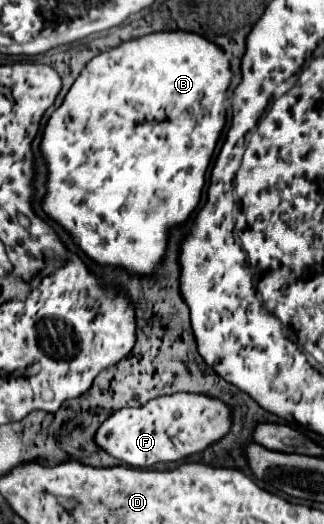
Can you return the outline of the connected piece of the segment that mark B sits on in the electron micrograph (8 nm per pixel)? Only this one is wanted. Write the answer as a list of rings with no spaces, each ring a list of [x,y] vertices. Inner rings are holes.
[[[187,30],[151,32],[151,34],[127,40],[115,48],[109,48],[109,50],[97,54],[93,60],[89,60],[89,64],[85,64],[85,68],[77,76],[77,82],[73,82],[73,86],[69,88],[63,104],[47,120],[47,126],[45,126],[45,132],[41,138],[41,146],[39,146],[43,158],[45,158],[45,164],[47,164],[47,172],[49,172],[47,190],[45,190],[45,196],[41,202],[43,212],[51,220],[61,224],[69,232],[73,242],[93,262],[103,264],[103,266],[123,268],[129,276],[149,276],[149,272],[153,272],[153,268],[157,268],[157,264],[161,264],[161,260],[165,258],[165,248],[169,242],[171,228],[185,224],[201,200],[205,172],[209,168],[213,150],[215,150],[221,130],[225,126],[225,116],[227,116],[225,114],[227,112],[225,98],[227,98],[229,86],[231,86],[231,80],[233,80],[233,74],[231,74],[231,64],[229,64],[229,58],[225,56],[225,50],[219,44],[209,42],[201,34],[187,32]]]

